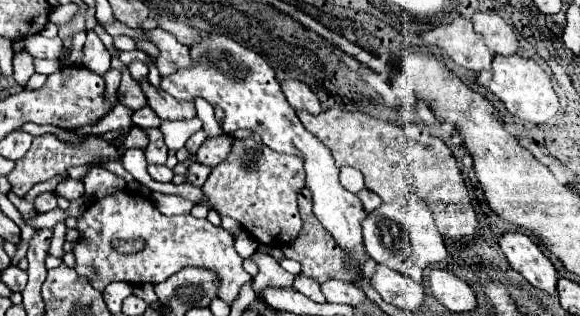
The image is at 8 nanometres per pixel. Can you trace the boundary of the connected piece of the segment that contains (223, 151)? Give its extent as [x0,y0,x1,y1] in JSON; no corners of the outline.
[196,134,232,166]

